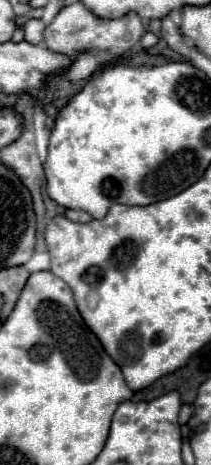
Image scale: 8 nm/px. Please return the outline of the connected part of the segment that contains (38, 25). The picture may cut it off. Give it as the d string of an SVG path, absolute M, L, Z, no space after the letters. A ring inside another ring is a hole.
M30 19L28 23L26 23L26 27L24 27L24 33L26 33L26 41L28 43L32 43L32 45L40 45L42 41L44 41L44 29L46 29L46 25L44 25L44 21L42 19Z

